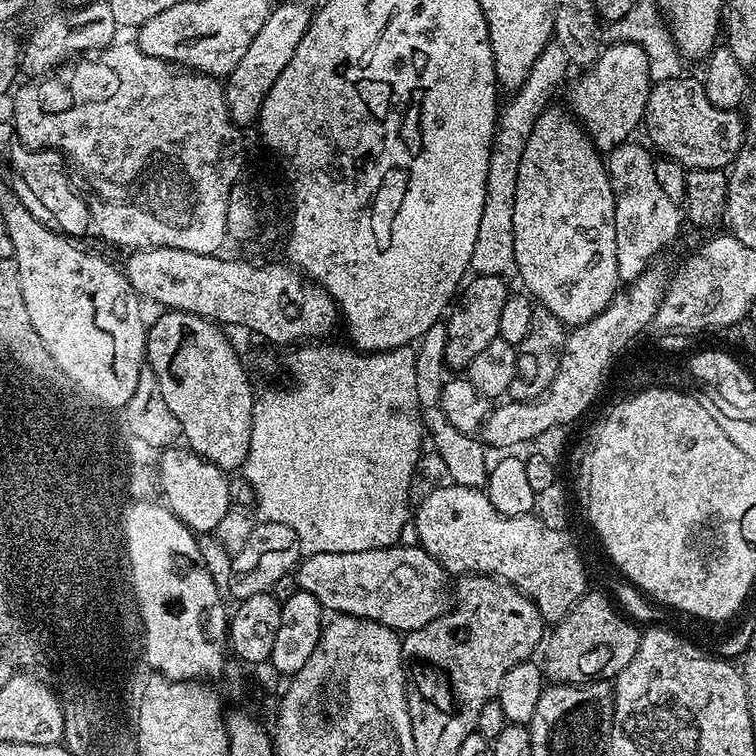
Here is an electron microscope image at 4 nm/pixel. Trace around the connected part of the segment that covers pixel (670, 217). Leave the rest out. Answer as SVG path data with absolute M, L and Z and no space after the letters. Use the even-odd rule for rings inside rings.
M620 144L612 153L607 153L606 163L608 177L612 179L614 190L614 226L616 227L616 257L618 258L618 274L621 281L631 282L638 279L646 269L657 263L656 256L660 256L676 240L682 224L682 212L677 201L666 198L662 185L654 174L656 160L653 153L640 144Z

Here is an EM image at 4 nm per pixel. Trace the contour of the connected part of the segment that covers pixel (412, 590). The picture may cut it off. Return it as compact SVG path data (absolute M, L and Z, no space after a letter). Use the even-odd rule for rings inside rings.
M404 547L379 548L361 552L314 552L305 555L299 561L294 572L294 583L299 591L312 594L321 608L329 613L357 616L363 620L376 620L397 634L407 634L444 615L450 604L450 576L440 563L430 554L426 554L424 548Z

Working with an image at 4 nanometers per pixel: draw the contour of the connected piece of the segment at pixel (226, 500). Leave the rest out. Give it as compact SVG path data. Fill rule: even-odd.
M182 446L163 449L159 456L161 458L158 462L158 478L165 505L193 533L215 531L222 518L228 516L231 511L230 488L225 471Z

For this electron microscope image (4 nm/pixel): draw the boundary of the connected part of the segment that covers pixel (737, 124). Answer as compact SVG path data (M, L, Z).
M688 76L653 85L644 110L644 130L647 130L657 153L660 151L663 157L678 161L687 171L727 169L744 145L745 117L739 111L714 106L706 95L703 81L699 77Z

